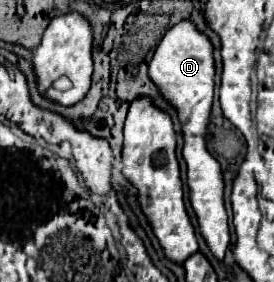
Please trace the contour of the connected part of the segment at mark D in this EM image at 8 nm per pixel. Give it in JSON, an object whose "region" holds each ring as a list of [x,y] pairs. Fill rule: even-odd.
{"region":[[[181,20],[175,24],[159,42],[155,48],[153,60],[149,62],[149,80],[157,86],[159,94],[167,104],[171,104],[179,116],[181,122],[181,134],[183,134],[183,158],[187,162],[187,186],[189,186],[189,202],[193,206],[193,212],[199,222],[199,232],[203,240],[207,242],[211,254],[217,260],[223,260],[225,250],[229,246],[229,218],[223,204],[223,176],[219,162],[207,152],[205,148],[205,134],[207,134],[207,122],[213,102],[213,90],[215,90],[215,62],[213,62],[213,46],[197,32],[195,24],[191,20]]]}

